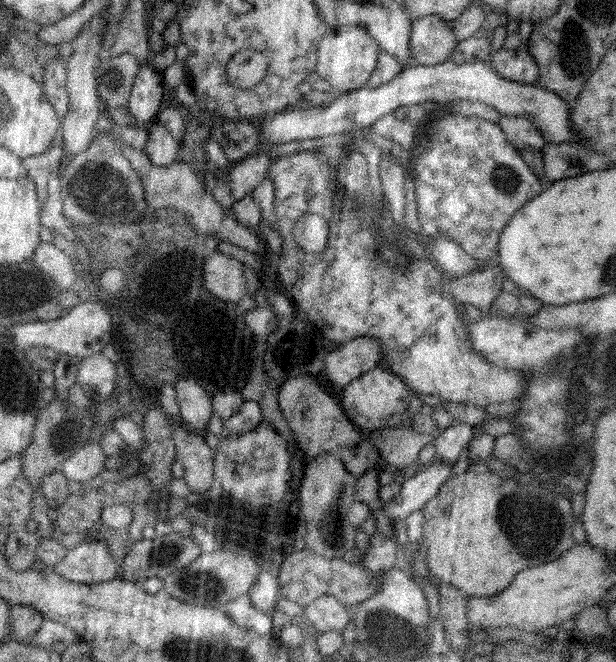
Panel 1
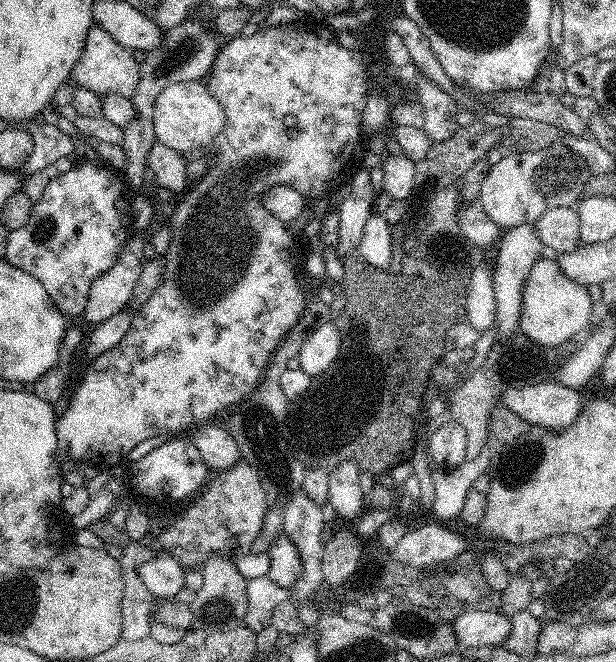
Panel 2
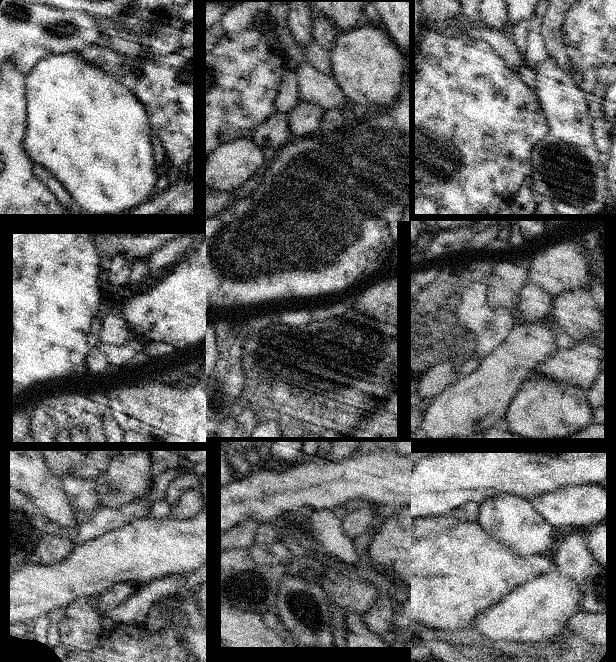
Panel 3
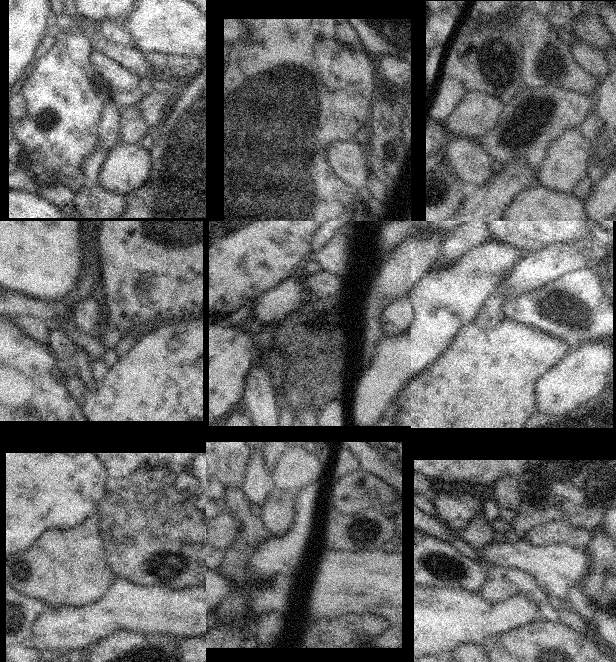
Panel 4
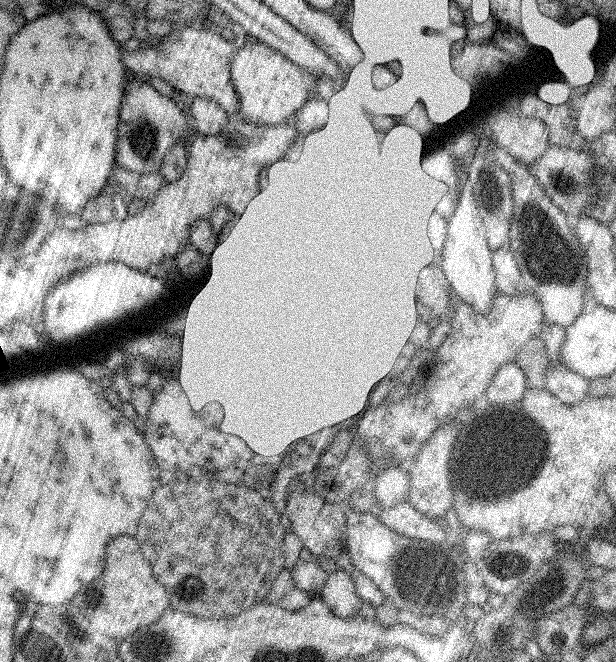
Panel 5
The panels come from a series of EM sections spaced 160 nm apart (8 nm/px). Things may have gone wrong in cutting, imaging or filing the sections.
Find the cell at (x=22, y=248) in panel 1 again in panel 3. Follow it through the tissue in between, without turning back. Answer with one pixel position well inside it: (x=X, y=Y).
(x=542, y=408)

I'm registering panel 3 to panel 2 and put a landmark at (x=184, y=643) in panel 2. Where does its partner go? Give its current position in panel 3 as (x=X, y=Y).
(x=78, y=488)

